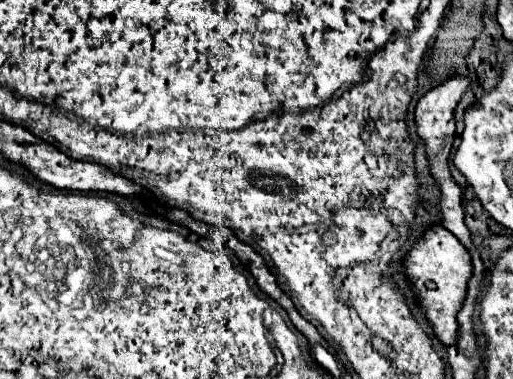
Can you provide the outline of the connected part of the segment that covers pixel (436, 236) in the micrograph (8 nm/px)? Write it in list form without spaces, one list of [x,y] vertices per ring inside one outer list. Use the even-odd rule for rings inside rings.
[[[431,224],[425,228],[423,236],[415,242],[411,252],[403,260],[403,274],[409,278],[411,288],[415,290],[417,304],[425,312],[425,318],[429,320],[433,332],[437,338],[445,344],[451,346],[457,340],[457,312],[461,308],[461,302],[465,300],[467,292],[467,282],[471,278],[471,256],[461,246],[461,242],[441,224]],[[433,280],[437,284],[435,290],[427,290],[425,282]]]

